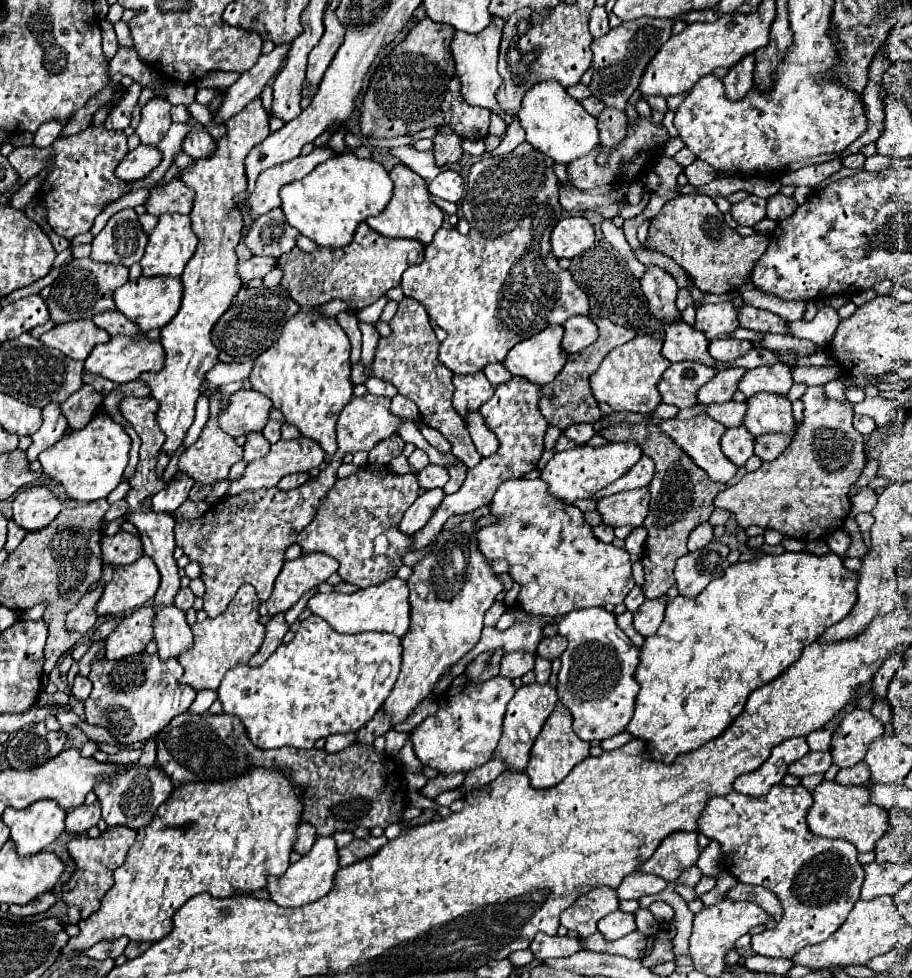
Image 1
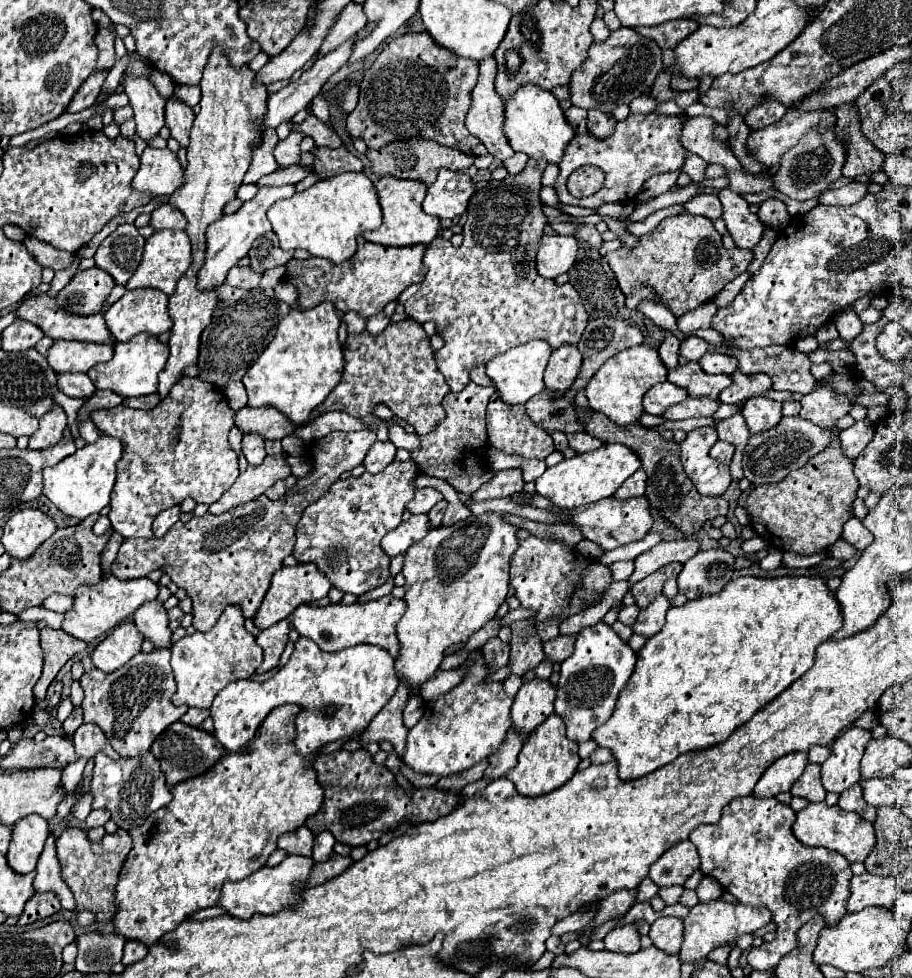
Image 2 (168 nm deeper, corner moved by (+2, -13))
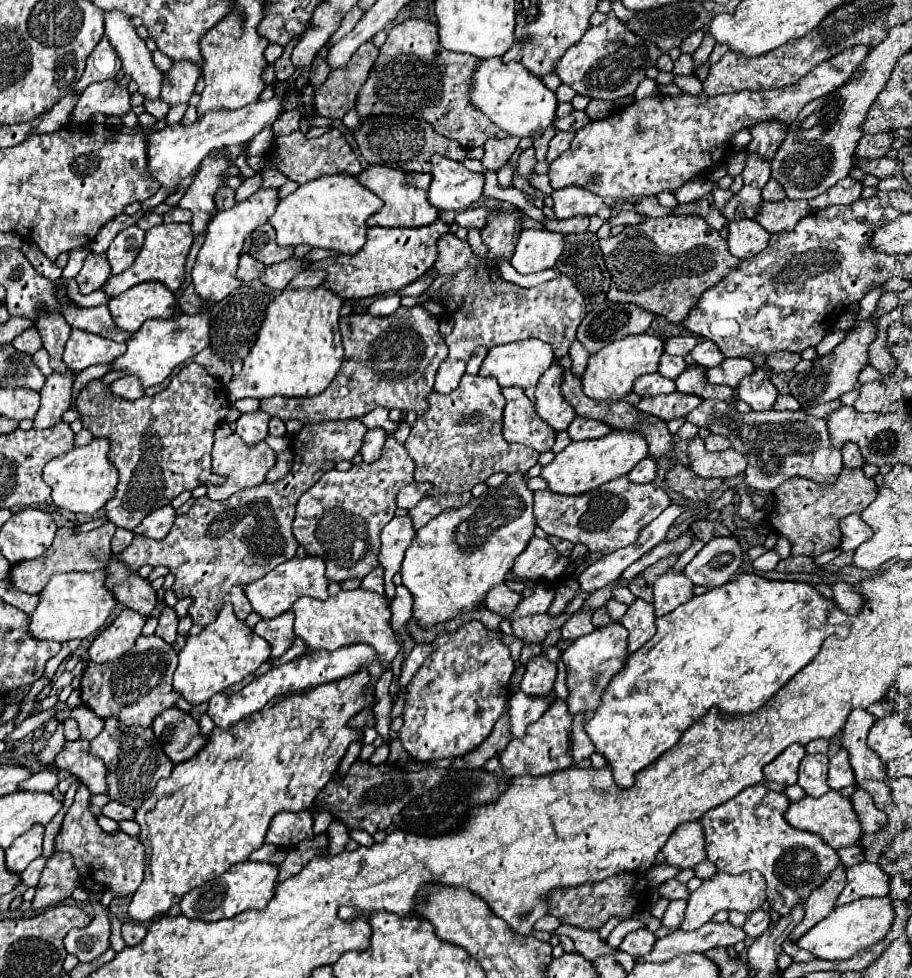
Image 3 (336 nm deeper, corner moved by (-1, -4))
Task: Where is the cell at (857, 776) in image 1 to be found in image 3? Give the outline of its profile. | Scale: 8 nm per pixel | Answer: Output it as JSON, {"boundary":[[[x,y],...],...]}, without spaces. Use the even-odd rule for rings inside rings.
{"boundary":[[[857,787],[857,791],[851,795],[851,803],[853,803],[853,809],[855,809],[857,817],[859,817],[859,823],[863,825],[865,835],[877,833],[879,829],[883,829],[887,825],[887,815],[873,805],[867,791]]]}

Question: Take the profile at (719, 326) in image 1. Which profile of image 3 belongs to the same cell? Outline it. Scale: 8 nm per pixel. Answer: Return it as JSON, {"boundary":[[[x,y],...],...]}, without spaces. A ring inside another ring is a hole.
{"boundary":[[[685,335],[685,337],[671,337],[665,343],[665,353],[669,355],[679,355],[679,357],[687,357],[689,351],[695,347],[699,339],[693,335]]]}

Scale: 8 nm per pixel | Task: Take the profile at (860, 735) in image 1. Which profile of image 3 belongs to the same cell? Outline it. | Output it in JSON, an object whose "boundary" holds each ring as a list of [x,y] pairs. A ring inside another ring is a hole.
{"boundary":[[[841,749],[829,763],[829,779],[827,779],[829,787],[839,791],[843,787],[849,787],[849,785],[855,785],[855,775],[853,775],[853,769],[847,761],[847,751]]]}

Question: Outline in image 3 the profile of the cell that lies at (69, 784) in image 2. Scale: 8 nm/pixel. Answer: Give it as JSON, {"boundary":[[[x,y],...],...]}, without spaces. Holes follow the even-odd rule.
{"boundary":[[[41,771],[31,775],[29,779],[25,779],[23,783],[19,783],[19,791],[51,791],[55,785],[59,783],[57,779],[57,771]]]}

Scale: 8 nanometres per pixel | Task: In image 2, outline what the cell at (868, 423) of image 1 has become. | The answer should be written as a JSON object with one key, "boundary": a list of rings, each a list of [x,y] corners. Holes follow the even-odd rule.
{"boundary":[[[868,418],[856,422],[852,428],[842,430],[840,432],[840,442],[842,442],[842,448],[844,448],[846,456],[856,458],[868,446],[872,436],[874,436],[874,424]]]}

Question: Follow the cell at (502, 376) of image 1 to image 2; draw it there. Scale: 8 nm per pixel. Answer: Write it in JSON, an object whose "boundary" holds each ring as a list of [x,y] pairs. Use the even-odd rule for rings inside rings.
{"boundary":[[[476,366],[476,368],[472,370],[472,374],[470,374],[470,380],[476,382],[476,384],[480,384],[480,386],[494,386],[494,382],[488,378],[484,366]]]}

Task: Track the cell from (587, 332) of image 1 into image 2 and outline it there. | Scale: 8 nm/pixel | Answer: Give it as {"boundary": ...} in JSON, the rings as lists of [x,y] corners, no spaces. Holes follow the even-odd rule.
{"boundary":[[[560,346],[560,350],[554,350],[544,372],[546,390],[558,394],[568,390],[574,378],[578,376],[580,366],[582,366],[582,354],[576,346]]]}

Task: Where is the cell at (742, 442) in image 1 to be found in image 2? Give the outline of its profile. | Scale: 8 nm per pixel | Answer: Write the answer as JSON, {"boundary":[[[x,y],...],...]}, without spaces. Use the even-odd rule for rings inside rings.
{"boundary":[[[718,440],[710,450],[710,456],[716,458],[720,464],[726,464],[726,466],[730,466],[732,454],[734,454],[734,446],[728,442],[722,442],[722,440]]]}

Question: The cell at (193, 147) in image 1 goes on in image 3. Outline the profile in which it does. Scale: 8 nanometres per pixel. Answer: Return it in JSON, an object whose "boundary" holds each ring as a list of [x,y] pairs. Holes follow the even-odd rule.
{"boundary":[[[173,61],[171,69],[163,75],[163,93],[161,99],[167,101],[171,107],[189,103],[193,95],[195,83],[201,77],[201,67],[193,61]]]}

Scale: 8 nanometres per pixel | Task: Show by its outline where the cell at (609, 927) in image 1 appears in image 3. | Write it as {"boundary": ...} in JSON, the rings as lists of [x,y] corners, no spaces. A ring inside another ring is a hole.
{"boundary":[[[639,929],[639,931],[629,933],[629,935],[623,939],[623,943],[621,943],[619,949],[625,951],[625,953],[629,953],[629,955],[633,955],[633,957],[641,957],[641,955],[651,953],[655,941],[657,941],[657,937],[655,937],[651,931]]]}

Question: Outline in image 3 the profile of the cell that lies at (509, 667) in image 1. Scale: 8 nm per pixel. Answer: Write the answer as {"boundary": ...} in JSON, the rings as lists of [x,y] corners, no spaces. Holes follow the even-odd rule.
{"boundary":[[[541,613],[541,615],[527,615],[527,617],[513,619],[511,625],[515,637],[523,637],[525,643],[541,643],[551,629],[559,629],[567,619],[569,615],[551,617],[547,613]]]}

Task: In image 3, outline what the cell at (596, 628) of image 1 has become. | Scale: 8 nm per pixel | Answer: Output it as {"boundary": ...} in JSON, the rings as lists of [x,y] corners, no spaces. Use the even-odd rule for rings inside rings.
{"boundary":[[[621,623],[599,627],[593,633],[575,639],[563,651],[563,661],[567,665],[567,689],[569,689],[567,705],[571,715],[581,711],[583,713],[595,711],[601,703],[601,695],[609,685],[611,677],[617,675],[627,663],[627,629],[623,629]]]}

